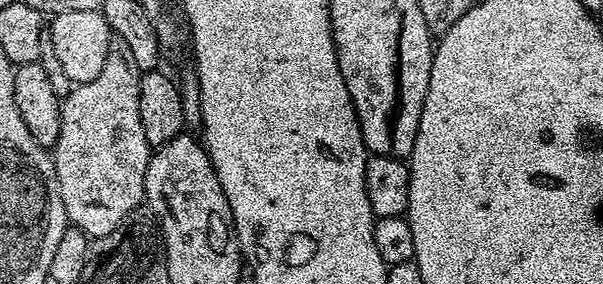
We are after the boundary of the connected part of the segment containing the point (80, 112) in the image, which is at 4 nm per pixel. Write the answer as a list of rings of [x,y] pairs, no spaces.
[[[112,36],[110,49],[102,73],[89,83],[73,86],[69,95],[63,96],[60,104],[60,128],[58,141],[51,152],[52,162],[56,164],[56,180],[60,186],[62,205],[68,214],[71,226],[91,237],[93,240],[109,235],[130,212],[137,210],[145,202],[144,178],[148,168],[150,148],[146,133],[142,130],[142,116],[138,114],[138,85],[141,72],[138,61],[126,45],[126,37]]]

